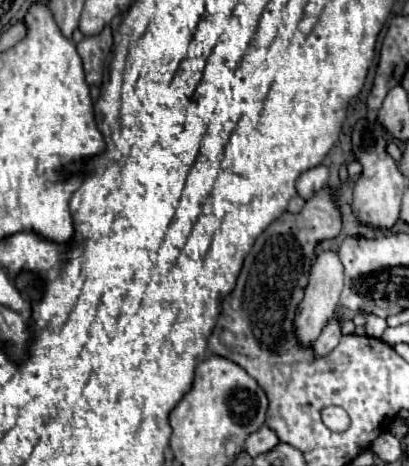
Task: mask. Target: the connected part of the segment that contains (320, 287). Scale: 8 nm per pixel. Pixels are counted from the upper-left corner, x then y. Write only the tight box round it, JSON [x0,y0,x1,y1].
[294,251,344,347]

